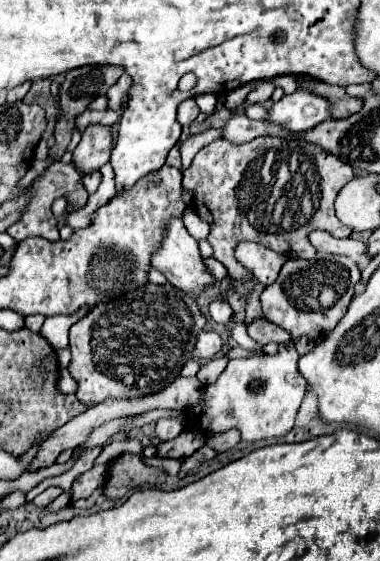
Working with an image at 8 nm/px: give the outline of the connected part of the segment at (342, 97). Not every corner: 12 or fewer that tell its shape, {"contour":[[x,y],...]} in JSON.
{"contour":[[315,83],[309,89],[333,101],[331,117],[361,111],[363,99],[343,87]]}

